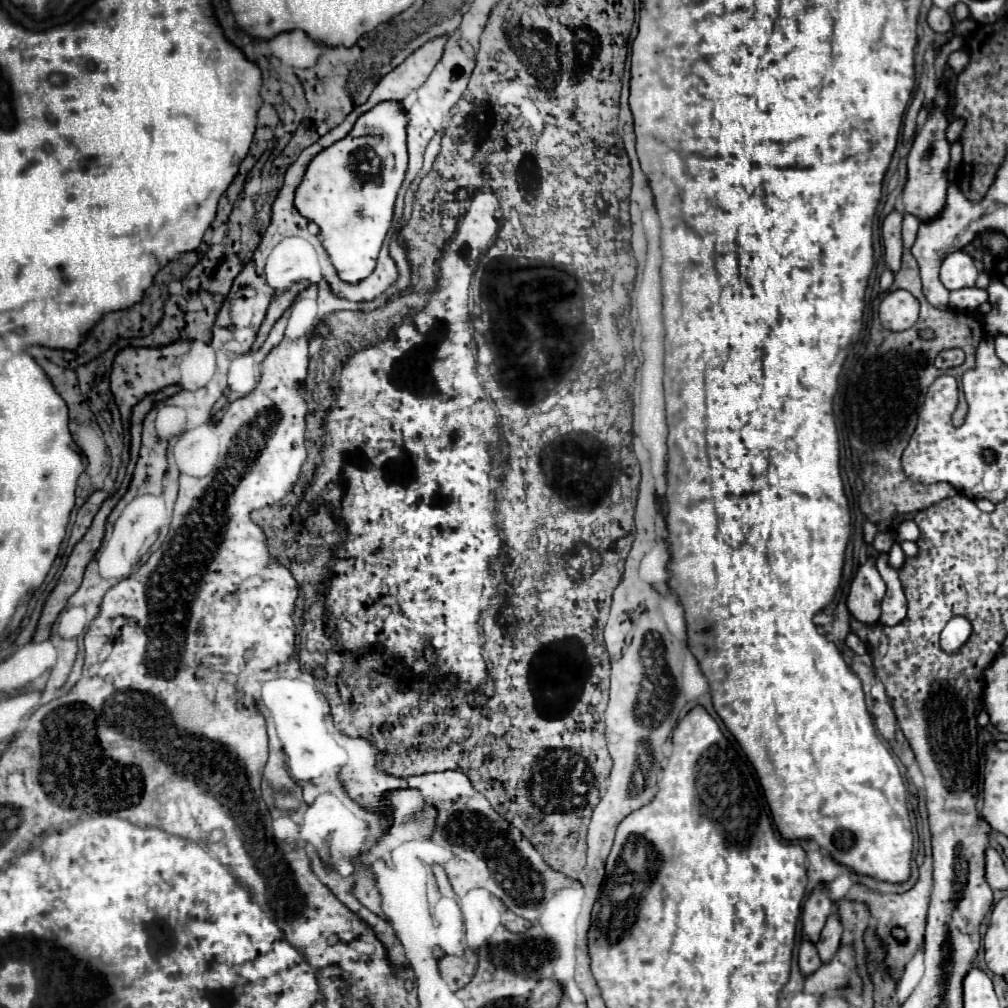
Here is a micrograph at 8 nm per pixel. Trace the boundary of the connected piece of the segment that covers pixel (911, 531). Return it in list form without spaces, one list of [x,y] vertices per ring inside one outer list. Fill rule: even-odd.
[[[902,521],[894,533],[894,537],[902,543],[902,541],[916,541],[918,539],[918,525],[914,521]]]

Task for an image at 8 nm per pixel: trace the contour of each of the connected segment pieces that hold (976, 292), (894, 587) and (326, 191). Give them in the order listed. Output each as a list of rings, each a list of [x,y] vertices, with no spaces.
[[[964,287],[950,293],[950,307],[962,313],[972,313],[986,301],[988,301],[988,291],[978,287]]]
[[[880,553],[876,557],[876,569],[880,571],[880,575],[888,587],[888,591],[882,599],[880,623],[896,625],[906,617],[906,597],[904,597],[904,589],[902,589],[902,583],[898,579],[896,569],[892,569],[888,565],[888,553]]]
[[[398,101],[378,103],[358,117],[348,137],[320,151],[310,161],[300,189],[296,189],[296,209],[320,227],[322,243],[338,275],[348,283],[372,273],[390,229],[394,201],[408,167],[406,127],[408,115]]]

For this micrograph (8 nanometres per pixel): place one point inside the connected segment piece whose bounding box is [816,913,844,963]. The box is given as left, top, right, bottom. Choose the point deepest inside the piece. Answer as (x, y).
(829, 941)

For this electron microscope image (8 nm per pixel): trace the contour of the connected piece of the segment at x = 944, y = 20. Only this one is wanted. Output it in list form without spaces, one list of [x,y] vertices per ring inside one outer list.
[[[932,7],[926,21],[928,21],[930,29],[936,31],[938,35],[948,33],[948,31],[952,29],[952,25],[954,25],[954,23],[952,23],[952,17],[948,15],[948,11],[944,11],[944,9],[940,9],[940,7]]]

